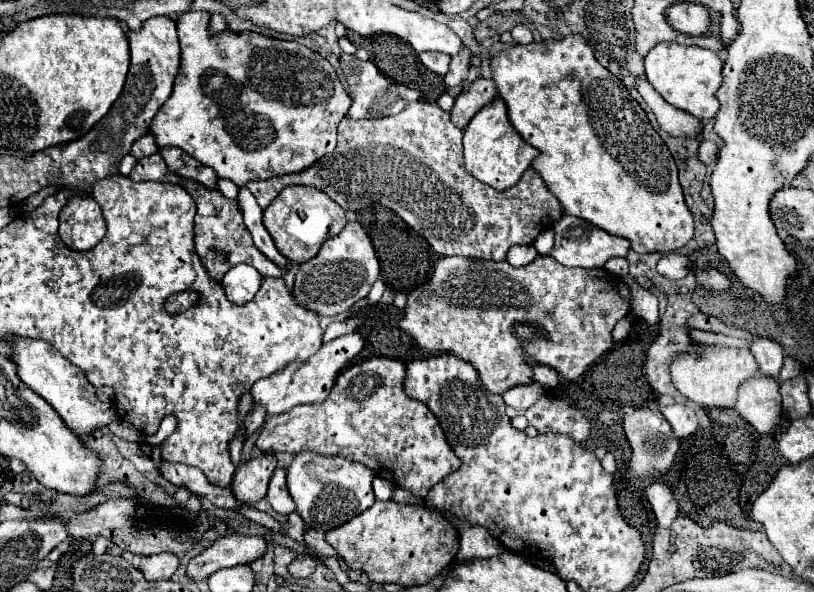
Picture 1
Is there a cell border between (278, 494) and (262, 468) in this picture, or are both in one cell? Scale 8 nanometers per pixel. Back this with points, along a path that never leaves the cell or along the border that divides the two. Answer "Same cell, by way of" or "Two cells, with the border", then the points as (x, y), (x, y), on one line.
Two cells, with the border (266, 499), (269, 482), (273, 477), (274, 471), (278, 468)

